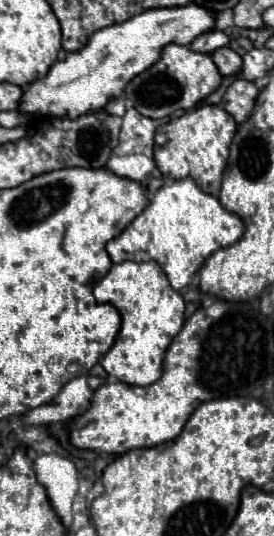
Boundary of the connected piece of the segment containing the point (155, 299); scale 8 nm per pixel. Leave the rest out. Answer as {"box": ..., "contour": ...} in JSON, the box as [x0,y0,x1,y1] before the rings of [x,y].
{"box":[93,261,185,385],"contour":[[[123,261],[111,267],[111,271],[93,287],[93,295],[99,303],[111,303],[121,313],[121,331],[115,345],[103,357],[103,369],[129,385],[151,385],[161,377],[161,365],[169,341],[181,331],[185,321],[185,301],[177,293],[157,261]]]}

